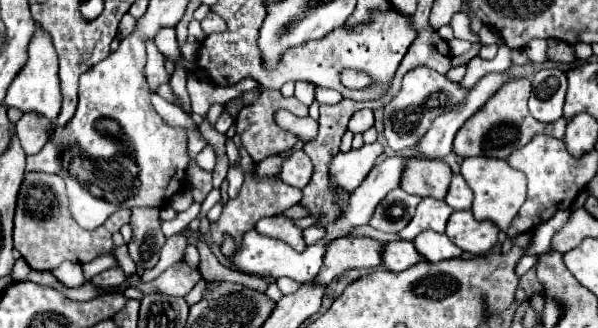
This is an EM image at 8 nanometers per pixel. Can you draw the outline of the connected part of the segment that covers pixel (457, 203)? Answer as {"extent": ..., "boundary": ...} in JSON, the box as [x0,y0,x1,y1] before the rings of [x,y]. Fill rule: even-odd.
{"extent":[445,175,473,209],"boundary":[[[453,175],[445,203],[453,209],[471,209],[471,201],[473,201],[473,193],[469,191],[465,179],[461,175]]]}

